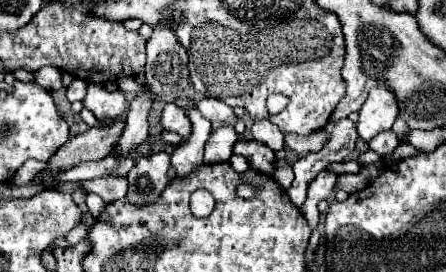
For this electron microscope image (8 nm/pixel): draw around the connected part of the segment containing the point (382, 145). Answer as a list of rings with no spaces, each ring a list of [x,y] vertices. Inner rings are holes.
[[[392,130],[380,132],[378,136],[374,136],[374,138],[368,142],[370,150],[374,150],[374,152],[380,154],[380,156],[390,156],[398,144],[400,144],[400,140],[398,140],[398,136],[396,136]]]

